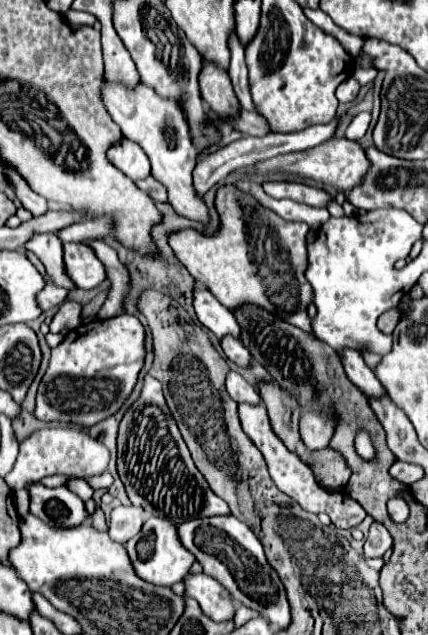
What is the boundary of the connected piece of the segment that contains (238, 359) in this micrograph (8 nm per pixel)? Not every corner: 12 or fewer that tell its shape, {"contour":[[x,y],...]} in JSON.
{"contour":[[222,340],[228,360],[242,368],[252,366],[252,354],[240,340]]}

